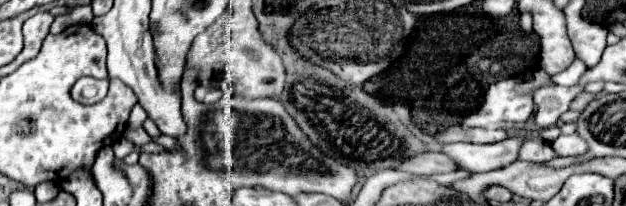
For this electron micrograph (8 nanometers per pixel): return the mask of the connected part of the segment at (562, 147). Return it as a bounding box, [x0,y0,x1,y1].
[552,134,588,156]

